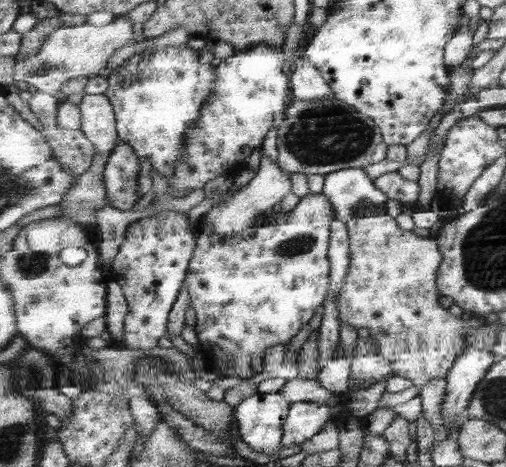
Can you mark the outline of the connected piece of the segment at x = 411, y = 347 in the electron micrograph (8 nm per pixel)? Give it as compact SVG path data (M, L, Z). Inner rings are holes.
M365 207L365 209L361 209L360 215L352 219L352 221L347 222L347 226L349 227L351 239L350 251L352 261L349 267L347 284L343 287L343 292L340 293L339 301L337 301L340 308L341 322L347 322L355 329L360 329L360 327L368 329L370 335L378 342L381 354L393 363L393 376L408 379L414 382L420 389L434 380L448 378L458 356L463 353L463 349L467 349L470 330L482 327L486 322L485 318L476 315L473 315L469 320L461 319L460 316L452 315L452 313L448 311L448 308L442 307L442 303L440 303L441 291L438 285L438 272L441 268L444 254L438 245L438 241L436 241L435 237L430 235L420 237L420 235L416 235L416 233L412 233L412 231L402 231L402 229L398 227L396 219L386 214L384 207Z

